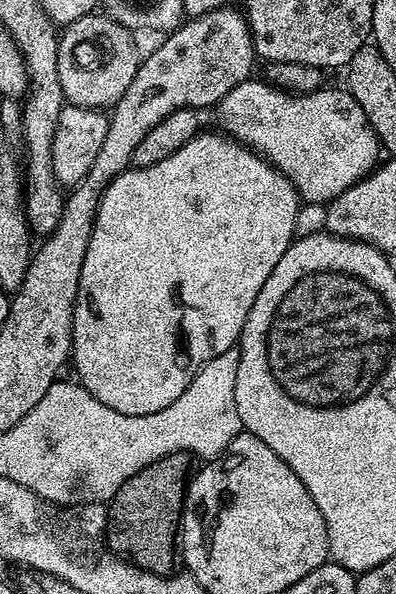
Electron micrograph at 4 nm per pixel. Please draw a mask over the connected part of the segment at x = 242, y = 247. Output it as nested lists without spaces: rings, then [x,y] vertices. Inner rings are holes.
[[[199,132],[195,138],[188,140],[188,144],[184,144],[184,148],[180,148],[180,152],[172,152],[168,160],[160,160],[160,164],[151,166],[134,166],[123,174],[117,174],[102,192],[92,240],[88,240],[88,252],[84,252],[84,268],[80,272],[78,295],[74,301],[72,366],[74,362],[78,369],[77,381],[92,392],[100,404],[108,404],[108,408],[116,408],[116,412],[124,412],[124,416],[148,416],[148,412],[168,408],[168,404],[172,404],[172,400],[179,398],[180,392],[192,384],[192,376],[200,372],[206,361],[216,360],[220,352],[237,347],[244,320],[248,320],[248,312],[252,312],[252,304],[256,304],[256,296],[260,296],[264,280],[272,276],[276,260],[284,256],[296,237],[294,229],[299,205],[296,188],[276,167],[249,146],[243,146],[221,132]]]

